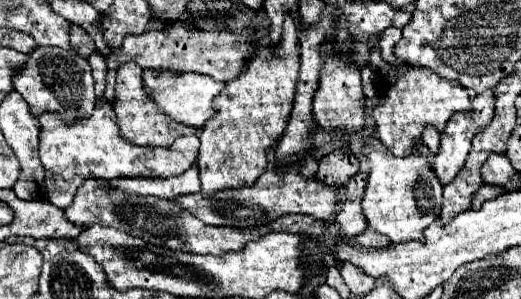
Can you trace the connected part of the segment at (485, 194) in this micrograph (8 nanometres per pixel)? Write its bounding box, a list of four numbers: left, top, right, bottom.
[471,184,503,210]

